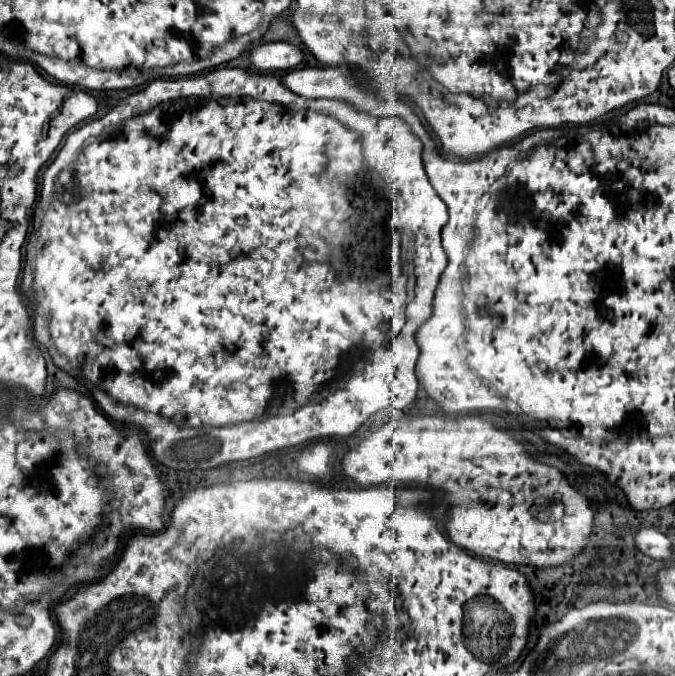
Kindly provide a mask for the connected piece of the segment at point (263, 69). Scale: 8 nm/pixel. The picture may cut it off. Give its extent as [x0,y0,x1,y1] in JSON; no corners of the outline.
[250,41,304,73]

